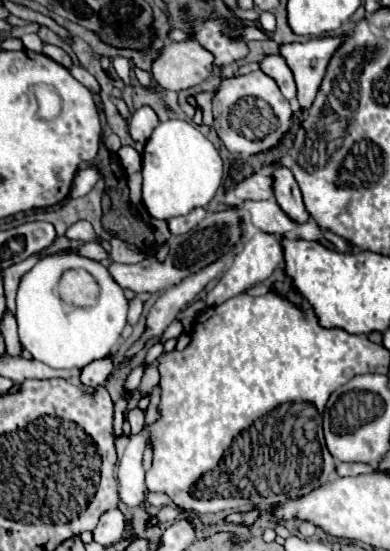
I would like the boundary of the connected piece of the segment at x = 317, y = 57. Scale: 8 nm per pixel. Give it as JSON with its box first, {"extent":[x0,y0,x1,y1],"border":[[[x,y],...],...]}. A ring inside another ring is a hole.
{"extent":[280,38,342,110],"border":[[[312,38],[312,42],[302,44],[284,44],[280,46],[280,54],[286,58],[296,86],[298,86],[298,102],[302,110],[308,110],[308,106],[314,102],[314,96],[318,92],[320,80],[324,78],[328,56],[340,46],[342,38]]]}

